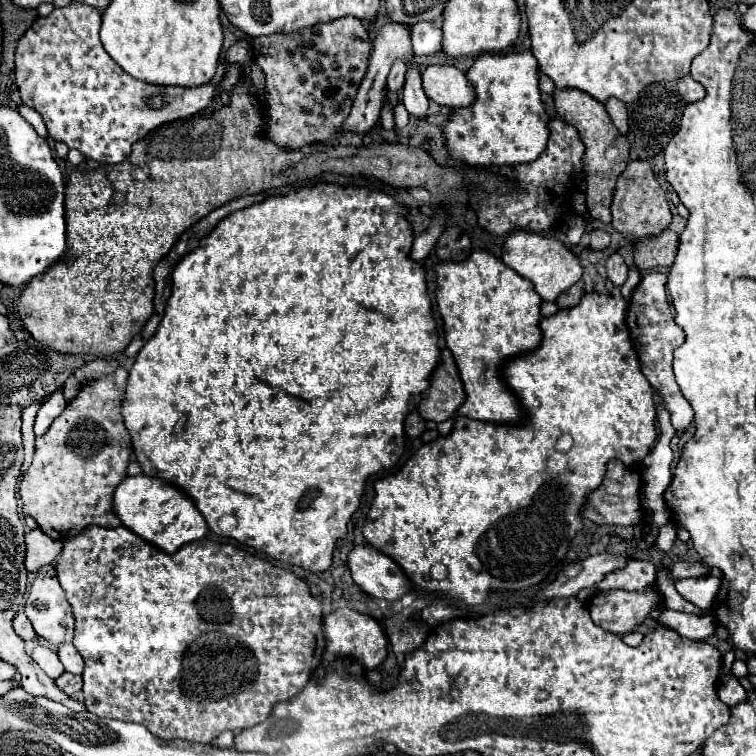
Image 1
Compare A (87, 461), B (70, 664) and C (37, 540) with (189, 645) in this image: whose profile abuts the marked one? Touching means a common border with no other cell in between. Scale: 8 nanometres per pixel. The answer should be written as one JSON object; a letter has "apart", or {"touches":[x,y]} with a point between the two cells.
{"A":{"touches":[92,525]},"B":{"touches":[79,655]},"C":{"touches":[59,554]}}

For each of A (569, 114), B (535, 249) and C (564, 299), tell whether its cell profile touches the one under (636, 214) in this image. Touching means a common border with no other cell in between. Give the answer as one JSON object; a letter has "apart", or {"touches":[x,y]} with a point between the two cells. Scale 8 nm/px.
{"A":{"touches":[613,193]},"B":"apart","C":"apart"}

